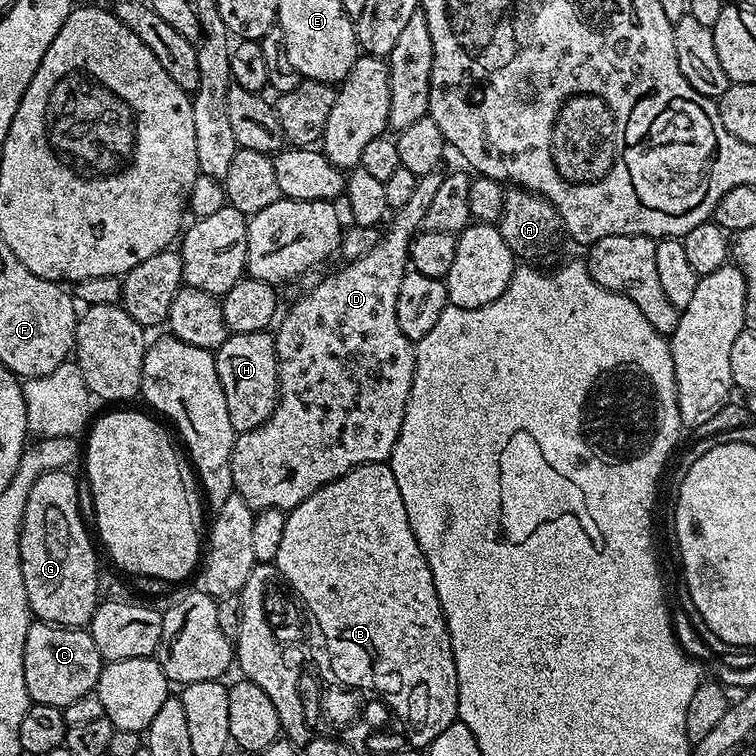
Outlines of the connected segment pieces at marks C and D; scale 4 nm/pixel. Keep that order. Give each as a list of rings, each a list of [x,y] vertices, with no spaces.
[[[32,622],[28,625],[24,647],[26,690],[32,704],[49,704],[63,710],[74,698],[93,691],[100,677],[102,661],[94,646],[91,631],[84,628],[61,628],[59,624]]]
[[[440,170],[419,177],[410,202],[395,209],[392,229],[384,232],[368,253],[349,259],[345,268],[330,273],[321,284],[314,285],[285,314],[280,329],[274,332],[280,398],[270,418],[254,430],[239,433],[232,448],[232,487],[253,510],[294,509],[310,498],[310,494],[346,475],[351,468],[359,464],[379,464],[391,457],[416,369],[413,341],[408,340],[398,326],[398,290],[404,273],[410,268],[408,247],[412,237],[421,231],[444,178],[445,173]]]

